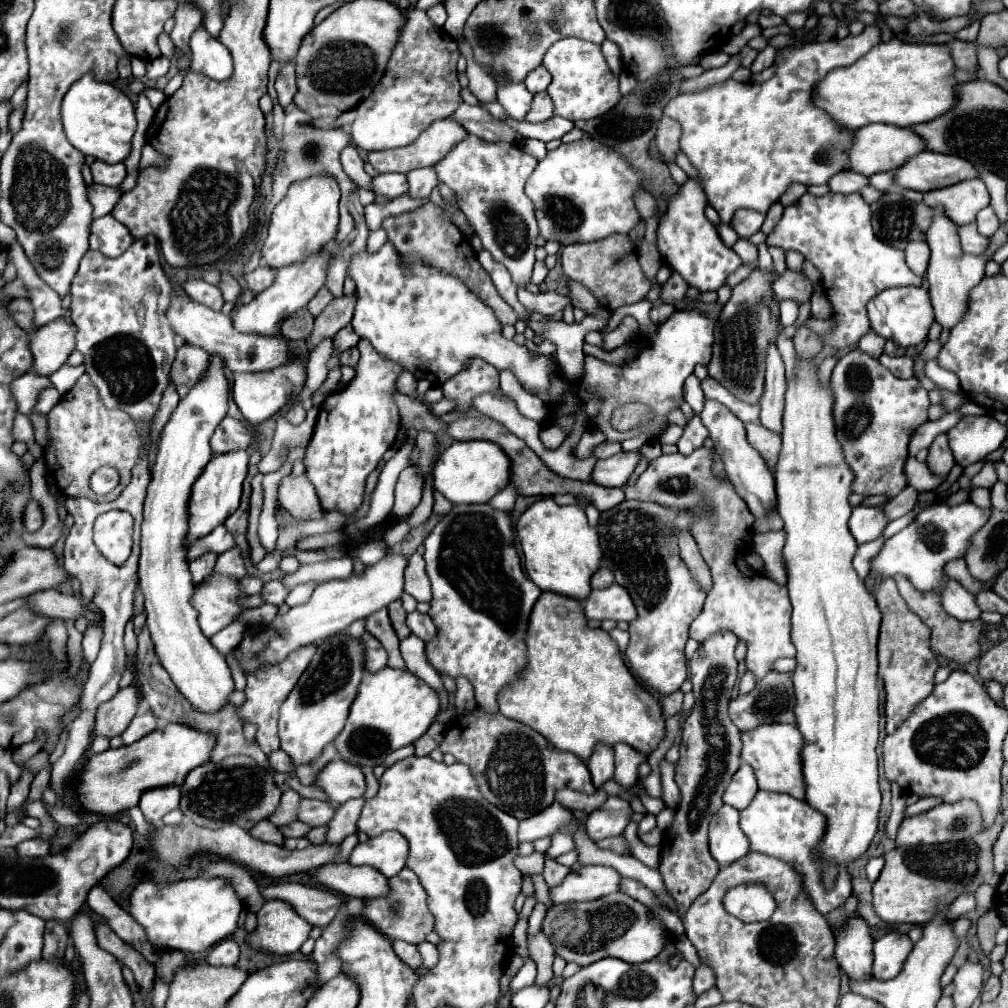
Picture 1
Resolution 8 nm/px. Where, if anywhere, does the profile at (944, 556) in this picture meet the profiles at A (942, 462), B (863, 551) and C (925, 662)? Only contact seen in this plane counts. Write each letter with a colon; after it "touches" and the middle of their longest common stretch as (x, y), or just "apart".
A: apart
B: touches (872, 557)
C: touches (878, 581)

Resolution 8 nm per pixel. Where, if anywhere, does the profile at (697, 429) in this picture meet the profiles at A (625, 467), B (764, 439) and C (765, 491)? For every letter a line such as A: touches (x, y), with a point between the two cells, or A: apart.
A: apart
B: apart
C: touches (704, 425)

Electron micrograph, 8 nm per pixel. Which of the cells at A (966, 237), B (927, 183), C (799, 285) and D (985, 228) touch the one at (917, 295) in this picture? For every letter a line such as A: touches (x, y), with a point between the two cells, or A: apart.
A: apart
B: apart
C: apart
D: apart

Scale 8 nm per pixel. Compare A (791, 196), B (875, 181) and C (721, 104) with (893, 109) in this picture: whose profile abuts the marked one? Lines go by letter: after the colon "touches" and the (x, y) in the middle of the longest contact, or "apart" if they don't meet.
A: apart
B: apart
C: touches (823, 78)

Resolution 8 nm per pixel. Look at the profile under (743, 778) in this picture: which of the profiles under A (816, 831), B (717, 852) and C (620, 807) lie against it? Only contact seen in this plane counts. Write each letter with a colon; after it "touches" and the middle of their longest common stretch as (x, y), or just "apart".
A: touches (749, 802)
B: touches (731, 806)
C: apart

